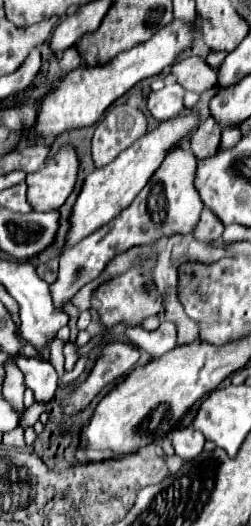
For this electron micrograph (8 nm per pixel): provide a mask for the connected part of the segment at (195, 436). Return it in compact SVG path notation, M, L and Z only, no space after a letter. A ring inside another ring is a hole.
M184 427L184 429L176 429L172 433L172 447L176 451L178 457L182 459L196 459L202 449L204 449L204 435L196 433L196 429L192 427Z

